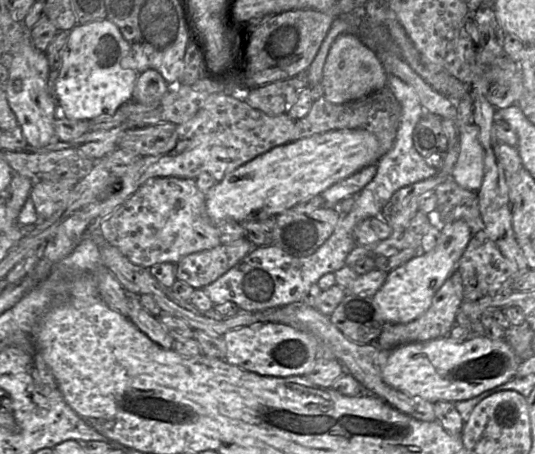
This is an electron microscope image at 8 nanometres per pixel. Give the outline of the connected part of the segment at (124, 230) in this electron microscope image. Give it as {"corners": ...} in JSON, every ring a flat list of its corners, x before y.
{"corners":[[157,177,145,182,102,221,100,233,132,263,150,268,156,264,176,264,184,256,221,244,216,223,208,216,205,195,193,178]]}

